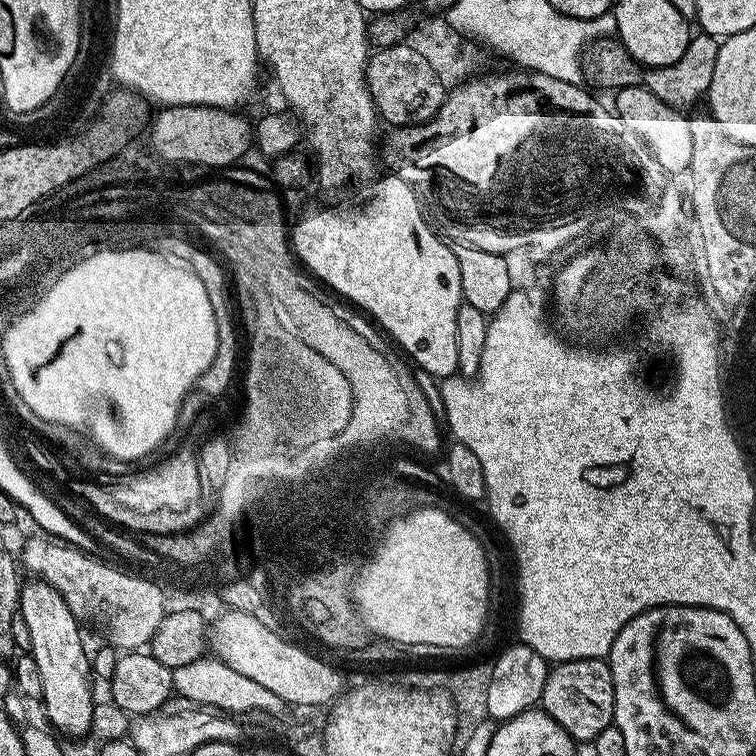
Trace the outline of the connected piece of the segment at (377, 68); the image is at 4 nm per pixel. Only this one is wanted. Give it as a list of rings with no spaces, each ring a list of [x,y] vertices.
[[[408,42],[377,47],[369,55],[364,77],[385,125],[424,124],[427,120],[433,120],[444,105],[446,87],[440,81],[443,80],[441,73],[436,72],[430,62],[418,50],[412,49]]]

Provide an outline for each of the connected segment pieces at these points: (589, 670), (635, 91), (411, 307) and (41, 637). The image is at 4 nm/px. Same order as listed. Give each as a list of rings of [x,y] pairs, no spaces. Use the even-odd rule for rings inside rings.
[[[607,659],[562,660],[548,669],[539,707],[577,742],[591,742],[614,724],[614,678]]]
[[[643,86],[619,89],[615,96],[614,111],[619,117],[619,123],[648,150],[654,163],[664,166],[671,174],[687,173],[690,166],[689,117],[683,116],[683,111],[664,104]]]
[[[384,175],[377,182],[365,208],[310,209],[296,225],[291,225],[290,247],[297,261],[323,287],[371,317],[399,345],[405,357],[413,356],[417,369],[425,368],[435,378],[453,375],[458,369],[456,331],[462,303],[458,258],[455,251],[447,248],[428,225],[420,209],[420,200],[416,197],[417,189],[400,176]]]
[[[35,578],[21,587],[18,616],[28,631],[30,654],[34,662],[38,662],[44,691],[42,705],[53,724],[51,727],[64,738],[87,737],[92,726],[94,676],[90,671],[89,649],[84,649],[84,640],[80,637],[81,625],[74,614],[70,614],[70,606],[66,606],[62,594],[58,594],[58,590],[45,580]]]

